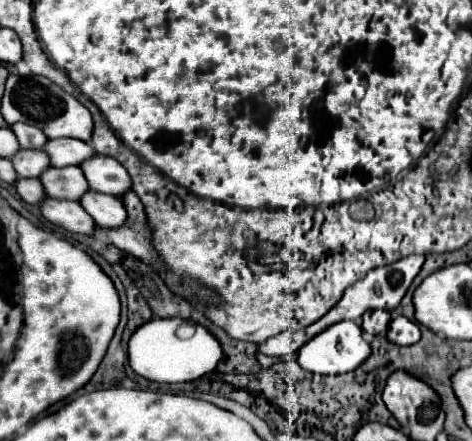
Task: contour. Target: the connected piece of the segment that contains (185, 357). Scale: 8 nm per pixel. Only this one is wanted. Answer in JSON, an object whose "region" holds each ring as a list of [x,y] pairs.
{"region":[[[153,318],[139,326],[129,338],[129,366],[137,376],[153,382],[191,382],[203,374],[215,370],[223,356],[219,340],[201,324],[195,326],[191,338],[177,338],[175,330],[181,326],[181,318]]]}

